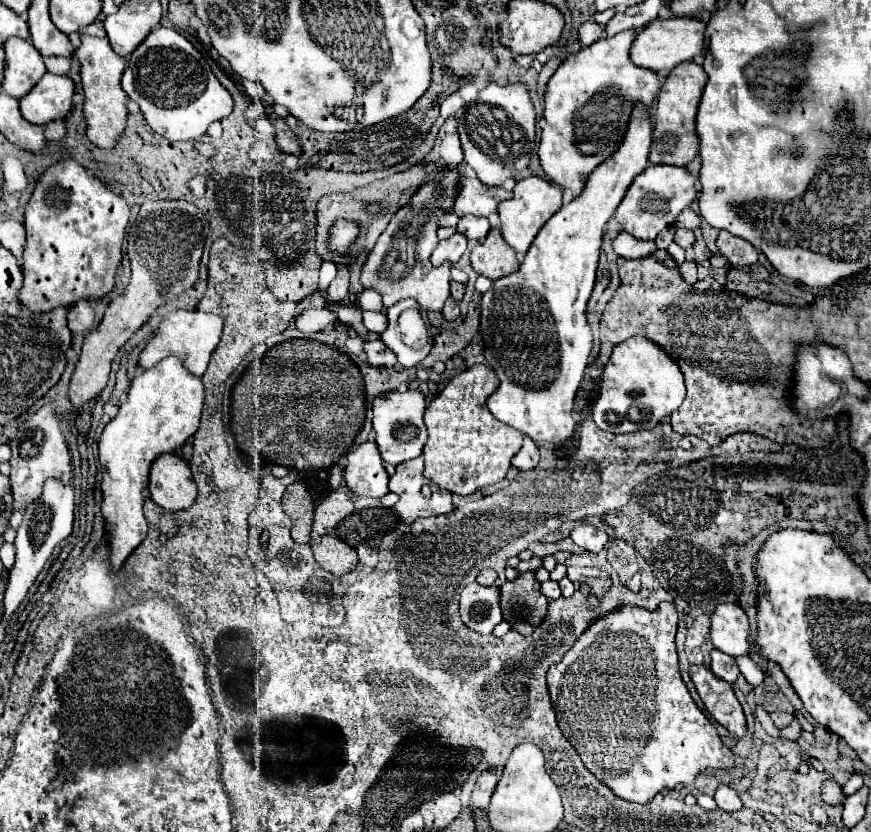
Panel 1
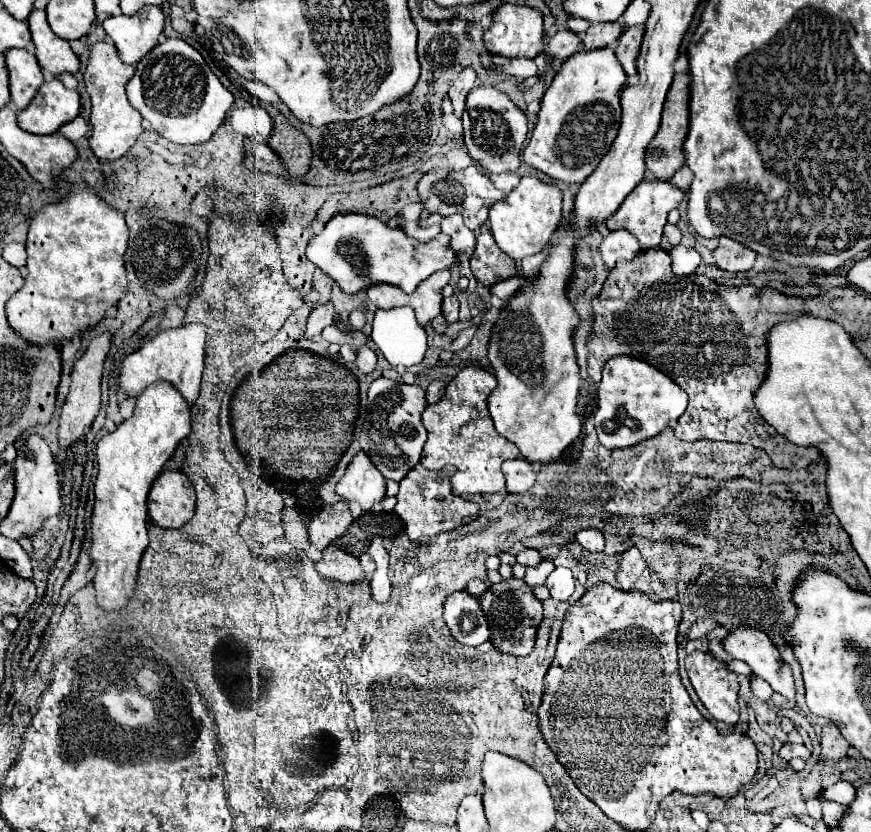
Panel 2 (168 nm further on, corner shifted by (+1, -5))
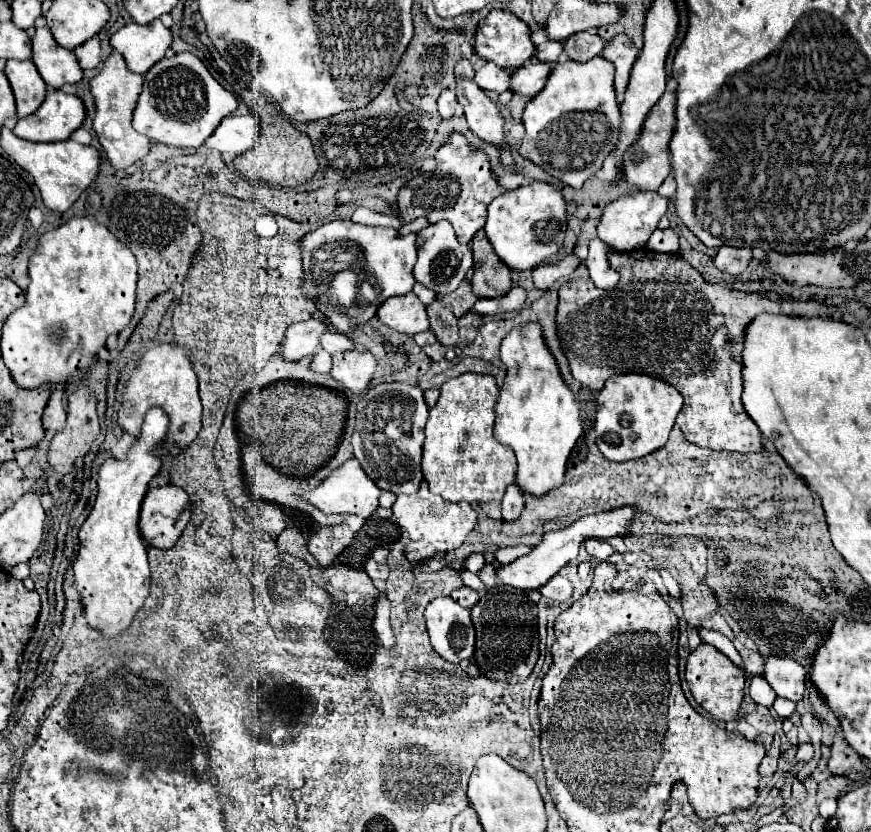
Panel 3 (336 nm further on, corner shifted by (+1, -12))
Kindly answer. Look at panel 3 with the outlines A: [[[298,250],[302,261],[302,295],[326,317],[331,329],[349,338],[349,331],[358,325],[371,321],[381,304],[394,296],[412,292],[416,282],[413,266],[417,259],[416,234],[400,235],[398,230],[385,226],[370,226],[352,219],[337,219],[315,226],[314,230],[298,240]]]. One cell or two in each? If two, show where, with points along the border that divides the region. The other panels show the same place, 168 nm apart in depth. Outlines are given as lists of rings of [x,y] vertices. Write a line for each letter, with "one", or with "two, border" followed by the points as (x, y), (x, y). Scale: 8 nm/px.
A: one

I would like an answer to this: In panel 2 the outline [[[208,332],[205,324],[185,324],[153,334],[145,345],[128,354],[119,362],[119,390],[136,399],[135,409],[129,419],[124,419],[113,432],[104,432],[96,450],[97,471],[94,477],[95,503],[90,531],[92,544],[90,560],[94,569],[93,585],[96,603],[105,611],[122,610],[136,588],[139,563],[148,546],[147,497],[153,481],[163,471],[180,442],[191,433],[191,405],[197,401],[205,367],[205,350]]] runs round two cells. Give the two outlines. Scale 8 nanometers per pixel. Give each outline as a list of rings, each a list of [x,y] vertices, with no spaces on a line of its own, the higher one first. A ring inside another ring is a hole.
[[[185,324],[179,328],[155,332],[152,339],[149,339],[145,345],[119,362],[119,390],[135,398],[150,384],[158,380],[166,380],[174,384],[189,405],[192,405],[197,401],[200,393],[207,340],[208,332],[205,324]]]
[[[158,380],[147,386],[135,399],[135,409],[131,417],[124,419],[113,432],[104,432],[96,445],[97,471],[94,477],[95,507],[90,527],[90,560],[94,569],[92,581],[96,603],[105,611],[122,610],[134,594],[139,563],[149,542],[147,497],[150,488],[163,471],[165,462],[173,456],[180,442],[188,438],[192,430],[191,405],[171,382]]]

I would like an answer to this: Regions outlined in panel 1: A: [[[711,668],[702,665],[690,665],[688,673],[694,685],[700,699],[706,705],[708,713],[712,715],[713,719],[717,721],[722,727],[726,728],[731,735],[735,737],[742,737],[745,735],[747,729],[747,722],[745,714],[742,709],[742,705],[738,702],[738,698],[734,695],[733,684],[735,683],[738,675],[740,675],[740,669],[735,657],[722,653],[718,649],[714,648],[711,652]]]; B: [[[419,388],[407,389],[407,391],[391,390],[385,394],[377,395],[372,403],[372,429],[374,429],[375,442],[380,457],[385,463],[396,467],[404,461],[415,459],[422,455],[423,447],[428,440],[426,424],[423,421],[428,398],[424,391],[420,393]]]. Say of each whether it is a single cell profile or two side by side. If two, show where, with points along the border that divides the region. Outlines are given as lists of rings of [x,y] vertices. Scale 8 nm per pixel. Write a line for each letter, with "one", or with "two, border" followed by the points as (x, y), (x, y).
A: two, border (711, 668), (717, 676), (732, 684)
B: one

